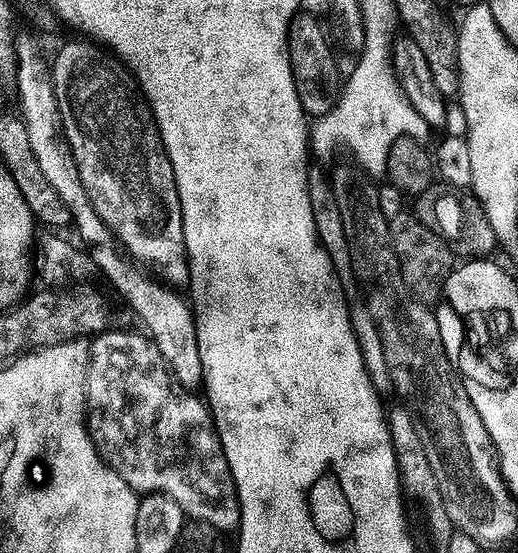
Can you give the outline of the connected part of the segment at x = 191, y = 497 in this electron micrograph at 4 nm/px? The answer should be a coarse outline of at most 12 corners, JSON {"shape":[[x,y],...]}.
{"shape":[[145,333],[88,343],[86,426],[133,491],[226,531],[210,408]]}

